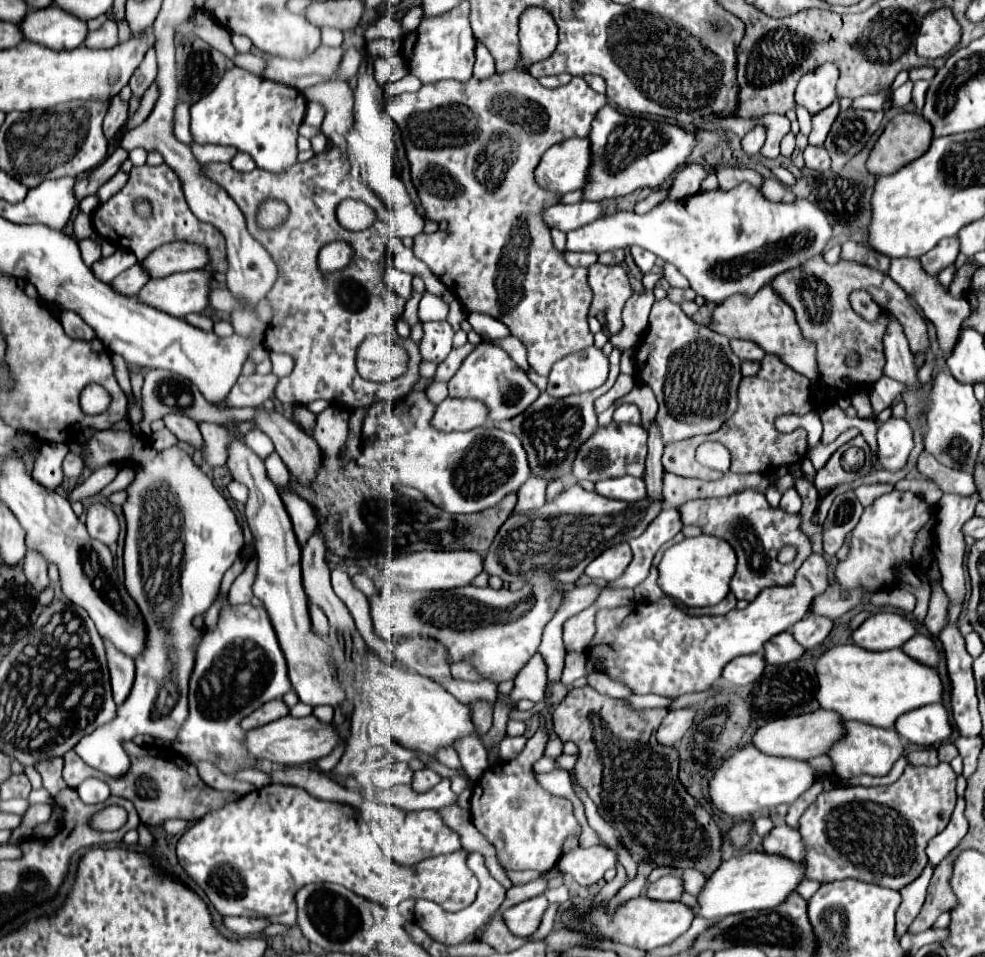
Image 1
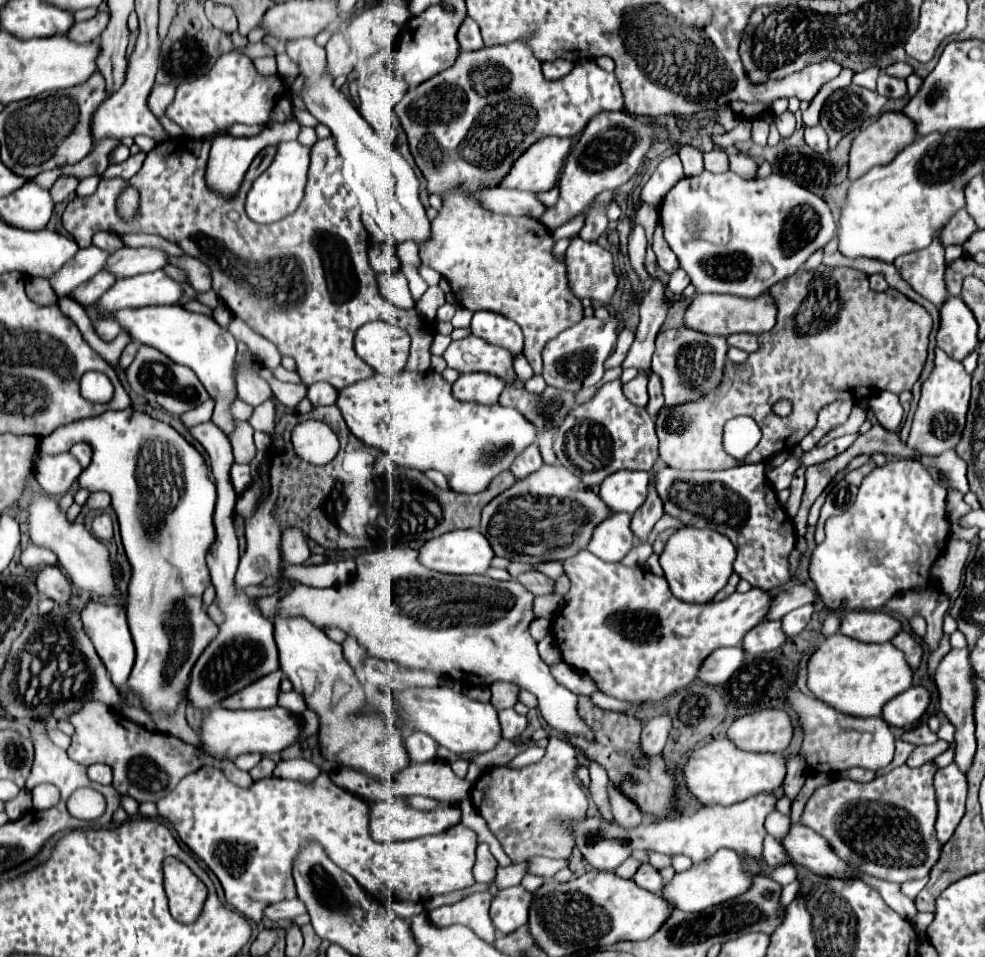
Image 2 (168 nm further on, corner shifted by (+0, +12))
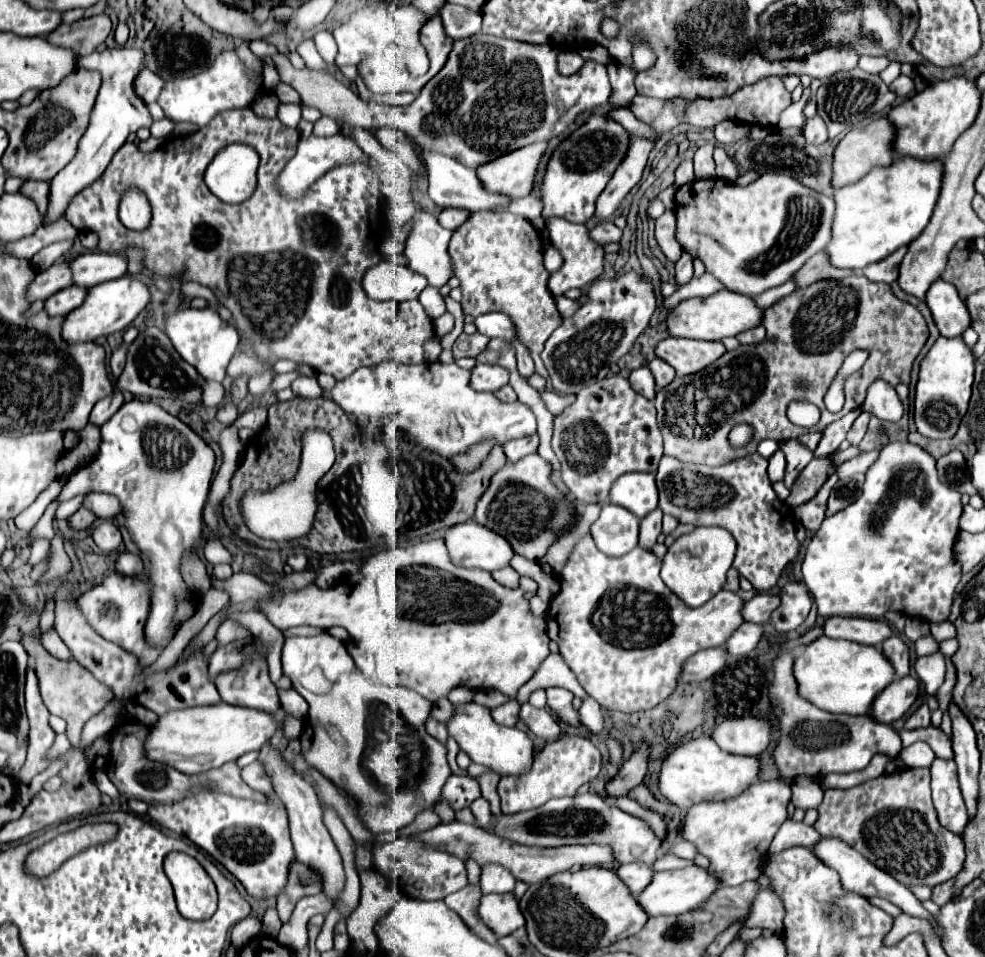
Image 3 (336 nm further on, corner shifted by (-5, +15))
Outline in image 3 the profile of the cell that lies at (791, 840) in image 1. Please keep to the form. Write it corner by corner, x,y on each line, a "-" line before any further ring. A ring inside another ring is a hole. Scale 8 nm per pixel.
823,836
811,850
815,852
815,856
817,856
819,860
823,860
823,864
827,864
829,868
833,868
833,870
839,874
843,888
847,888
847,890
851,890
851,892
855,892
855,894
861,894
861,896
865,896
865,898
873,898
873,896
885,898
885,900
893,902
895,906
899,906
899,908
901,908
905,914
909,914
909,916
927,918
927,920
933,924
937,936
941,936
941,934
939,934
939,928
937,928
937,924
935,924
935,920
933,920
933,916
921,906
921,902
909,892
909,888
907,888
905,884
899,884
893,876
889,876
887,872
881,872
875,864
871,864
867,858
859,856
859,852
855,852
853,848
849,848
843,840

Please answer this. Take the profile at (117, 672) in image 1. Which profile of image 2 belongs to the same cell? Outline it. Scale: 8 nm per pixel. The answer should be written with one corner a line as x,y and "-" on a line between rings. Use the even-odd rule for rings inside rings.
88,601
86,607
82,609
82,627
84,627
86,635
90,637
90,641
94,643
102,663
106,665
112,683
116,687
124,687
130,677
132,665
134,665
134,643
132,643
132,635
128,629
128,621
126,621
126,609
122,609
118,605

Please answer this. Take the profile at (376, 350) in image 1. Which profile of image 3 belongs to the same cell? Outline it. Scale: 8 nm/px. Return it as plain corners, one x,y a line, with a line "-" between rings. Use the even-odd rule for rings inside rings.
385,360
375,366
359,368
353,376
339,380
331,390
331,398
353,418
379,418
387,416
395,422
399,430
419,448
427,448
443,458
455,458
459,454
469,452
475,444
483,440
493,440
497,446
505,444
507,440
519,440
523,436
537,434
537,420
535,414
523,406
519,400
505,404
497,400
493,392
477,392
469,386
469,372
459,368
457,364
441,364
441,362
423,362
423,364
399,364
395,360

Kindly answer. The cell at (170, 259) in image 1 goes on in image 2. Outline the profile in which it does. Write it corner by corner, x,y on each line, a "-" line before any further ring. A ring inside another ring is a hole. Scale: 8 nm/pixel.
124,247
124,249
120,249
108,257
104,271
114,275
116,279
124,279
124,277
150,273
150,271
164,267
168,263
166,257
168,255
164,251
158,251
158,249

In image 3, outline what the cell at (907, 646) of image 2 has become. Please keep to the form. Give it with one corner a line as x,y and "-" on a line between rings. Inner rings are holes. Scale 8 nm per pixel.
891,636
883,642
881,646
883,654
893,662
897,678
905,678
909,674
911,668
911,660
909,660
909,646
905,644
905,640
901,636

